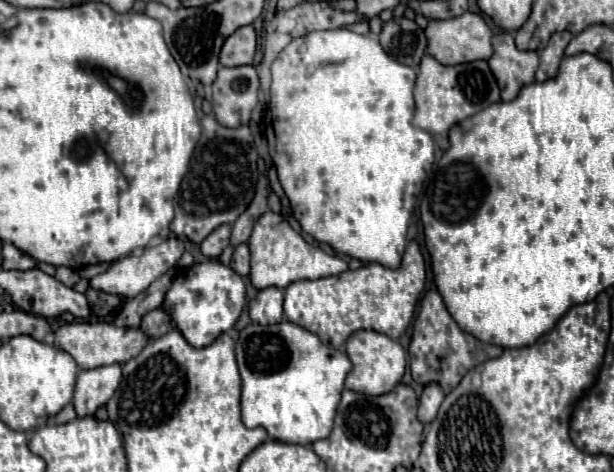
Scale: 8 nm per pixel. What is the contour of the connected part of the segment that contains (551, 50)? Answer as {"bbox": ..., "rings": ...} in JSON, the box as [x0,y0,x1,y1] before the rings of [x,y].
{"bbox":[536,31,572,81],"rings":[[[566,31],[566,33],[554,33],[550,37],[548,45],[540,53],[540,67],[538,67],[538,73],[536,73],[536,79],[538,81],[552,79],[558,73],[560,61],[564,57],[564,49],[570,43],[570,39],[572,39],[572,33],[570,31]]]}

